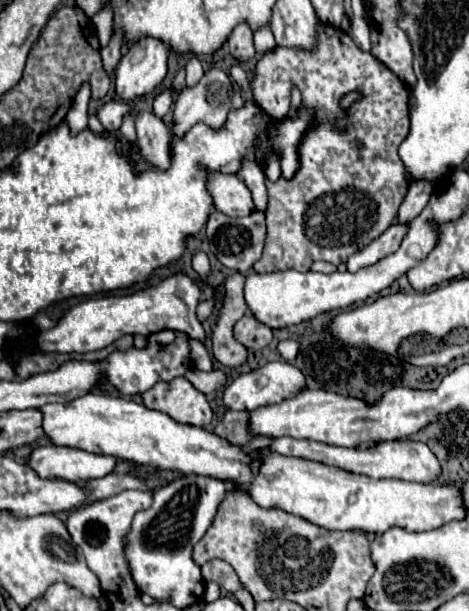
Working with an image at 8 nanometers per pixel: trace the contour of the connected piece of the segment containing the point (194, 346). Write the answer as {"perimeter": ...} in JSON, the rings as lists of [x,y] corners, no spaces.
{"perimeter":[[[190,338],[190,360],[198,370],[204,370],[204,372],[212,370],[212,360],[210,360],[204,344],[194,338]]]}

